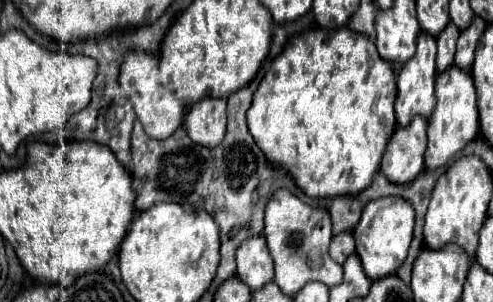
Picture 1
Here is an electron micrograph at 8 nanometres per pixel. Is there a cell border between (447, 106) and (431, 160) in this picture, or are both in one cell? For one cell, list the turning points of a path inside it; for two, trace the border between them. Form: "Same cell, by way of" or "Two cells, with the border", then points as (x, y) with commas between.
Same cell, by way of (438, 121), (439, 151)

